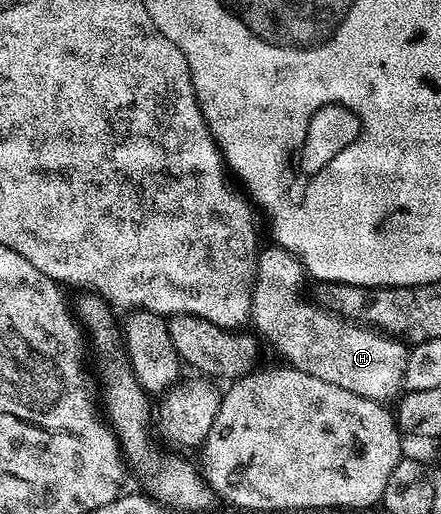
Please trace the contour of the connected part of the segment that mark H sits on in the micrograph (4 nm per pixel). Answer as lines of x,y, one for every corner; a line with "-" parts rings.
263,247
258,253
258,267
254,273
250,293
252,328
255,328
286,359
283,361
289,367
304,374
312,374
312,378
321,378
323,382
332,382
332,386
352,390
352,394
360,394
360,398
389,402
388,400
395,395
394,400
403,391
406,383
406,368
410,364
407,345
401,339
356,319
347,318
321,303
318,305
310,300
302,300
298,292
305,290
306,279
308,280
308,273
305,267
290,253
289,248

